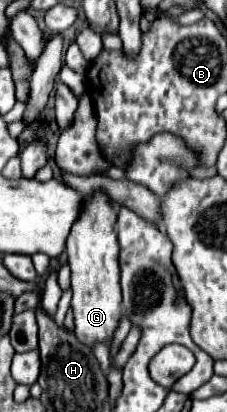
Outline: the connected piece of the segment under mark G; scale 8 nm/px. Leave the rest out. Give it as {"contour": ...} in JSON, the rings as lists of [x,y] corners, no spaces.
{"contour":[[[105,194],[87,198],[79,220],[67,238],[67,254],[71,268],[71,308],[75,316],[75,336],[93,348],[97,342],[111,344],[121,322],[121,286],[119,286],[119,242],[115,232],[117,208]]]}

